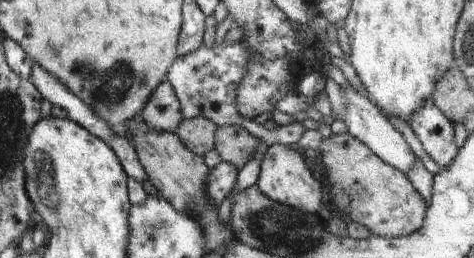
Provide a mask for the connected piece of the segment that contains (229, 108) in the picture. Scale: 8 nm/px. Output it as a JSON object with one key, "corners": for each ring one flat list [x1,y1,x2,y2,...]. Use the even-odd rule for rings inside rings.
{"corners":[[242,39,234,45,225,42,215,43,212,48,206,47,203,43,194,53,178,56,173,61,167,73,167,82,172,86,178,98,184,117,192,119,204,116,217,126,243,127,250,135,257,137,260,142,264,142,266,147,274,144,288,146,298,143,306,131,301,122,297,121,285,126,278,125,274,129,266,129,263,124,242,117,242,114,238,113,235,104,236,90,249,70,249,50,241,41]]}

